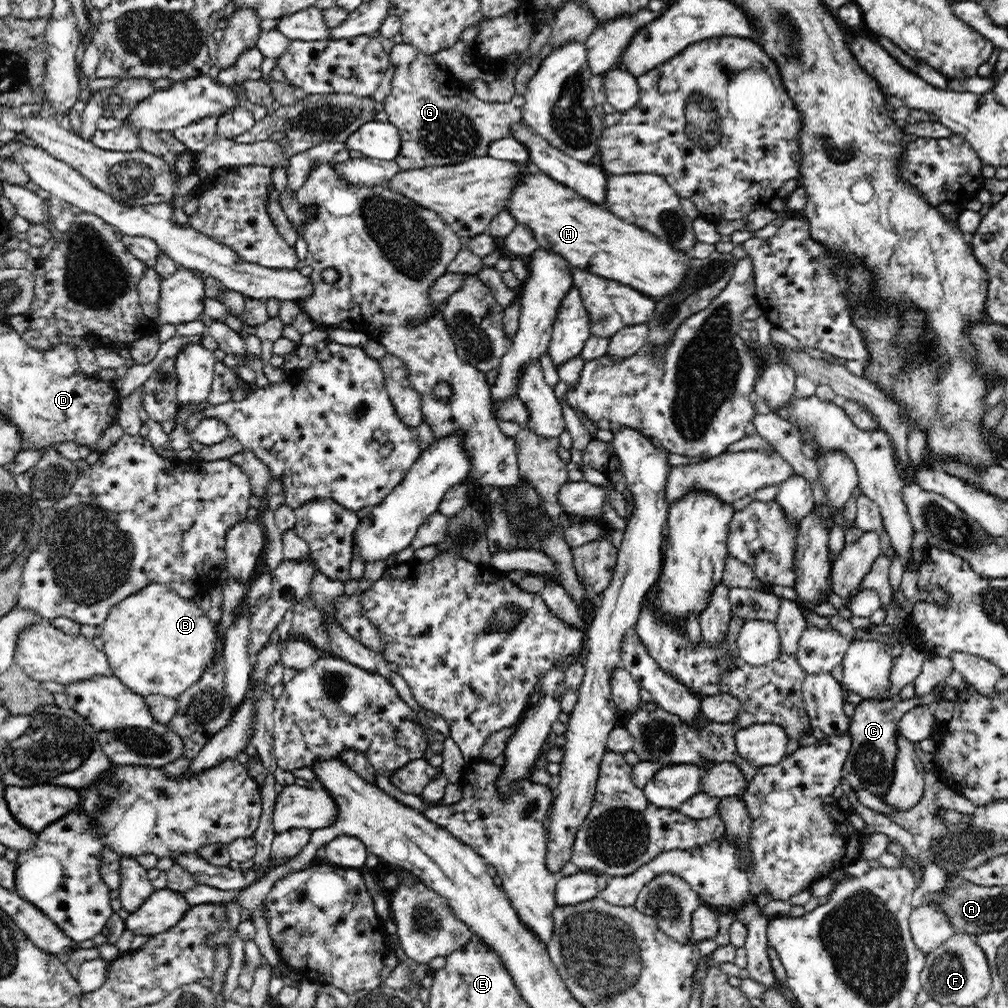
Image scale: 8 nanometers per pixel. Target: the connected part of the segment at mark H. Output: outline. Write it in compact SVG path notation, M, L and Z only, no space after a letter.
M533 169L520 176L508 202L506 210L517 223L530 228L539 249L560 255L572 267L634 288L654 300L672 296L685 282L691 254L677 252L664 240L621 220L544 172Z

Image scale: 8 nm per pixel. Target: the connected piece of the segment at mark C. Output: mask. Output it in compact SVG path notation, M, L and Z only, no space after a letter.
M944 684L936 686L929 694L911 700L863 699L854 707L854 716L850 718L850 735L852 735L852 750L842 766L842 778L850 783L855 790L868 790L872 794L883 798L885 792L892 786L893 776L896 772L896 756L898 756L898 722L900 718L916 706L926 706L932 709L933 704L942 700L956 701L959 691L976 693L972 685L966 684L962 689L946 689Z

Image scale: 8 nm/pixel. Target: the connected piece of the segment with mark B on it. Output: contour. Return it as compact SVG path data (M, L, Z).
M156 583L147 584L141 591L117 602L107 614L98 636L104 641L103 651L110 663L110 674L117 676L134 693L146 697L150 694L168 696L177 700L182 692L194 686L204 669L214 660L216 650L216 624L212 623L193 600L184 599L174 589Z

